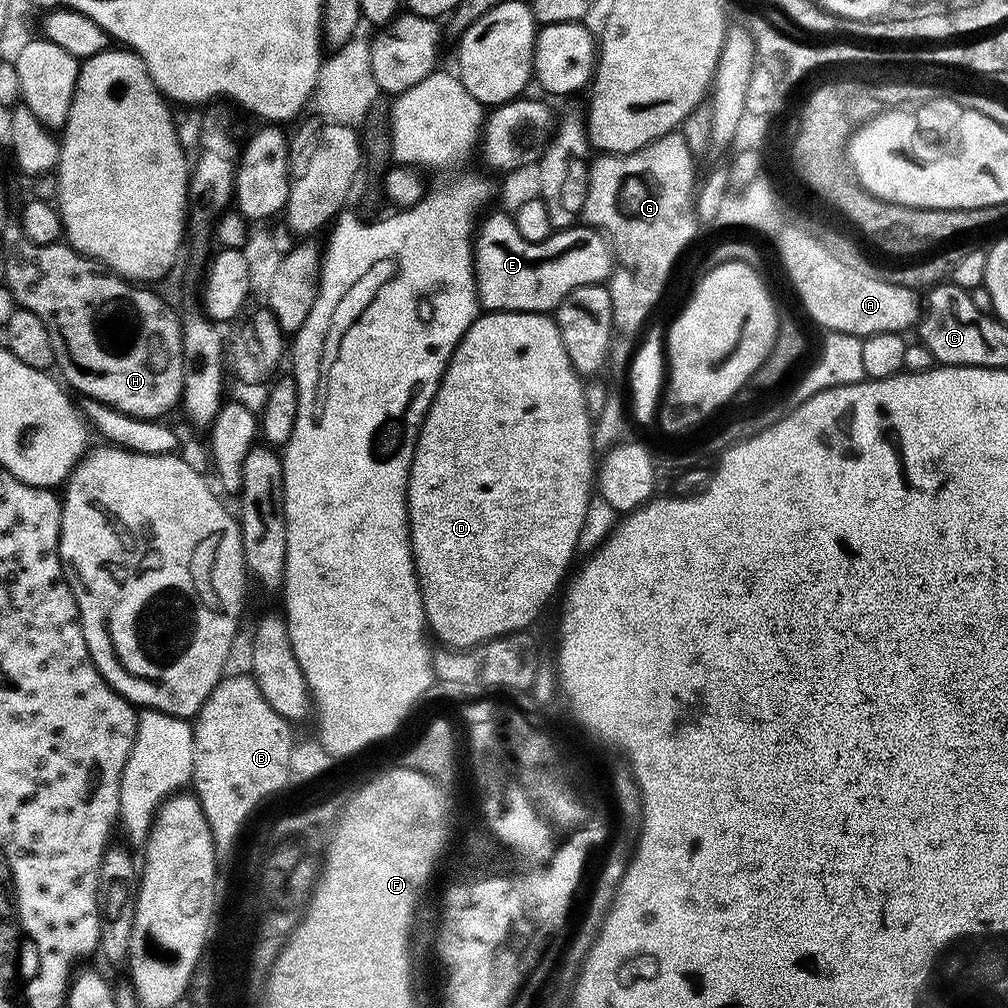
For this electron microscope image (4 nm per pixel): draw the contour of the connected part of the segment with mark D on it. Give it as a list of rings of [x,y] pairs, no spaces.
[[[489,312],[481,315],[462,338],[446,370],[442,386],[430,406],[428,417],[420,427],[408,483],[408,524],[412,528],[412,556],[416,559],[424,614],[428,617],[431,635],[435,639],[437,636],[443,647],[467,650],[489,644],[491,640],[523,633],[555,598],[560,583],[562,588],[569,579],[573,571],[572,559],[576,556],[576,547],[579,546],[580,539],[584,536],[584,527],[588,524],[588,507],[592,504],[592,494],[594,498],[594,477],[598,472],[598,456],[596,458],[592,453],[594,418],[586,406],[585,387],[585,381],[570,362],[570,354],[566,354],[566,342],[562,342],[560,327],[551,315]]]

